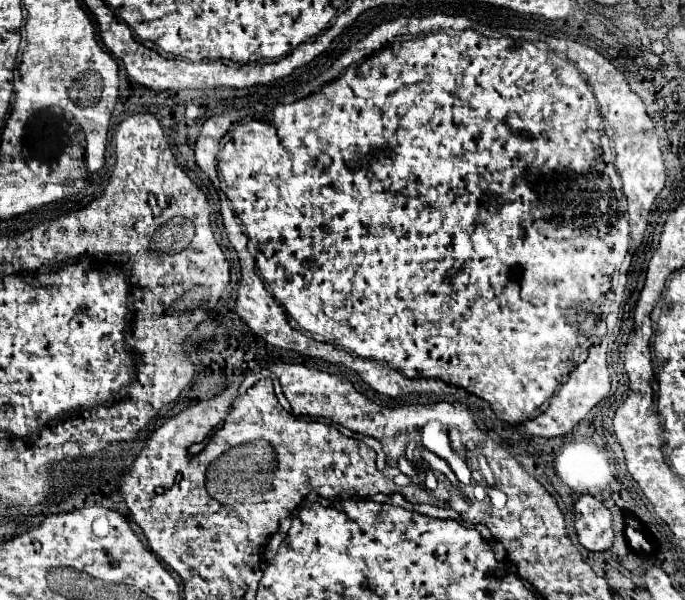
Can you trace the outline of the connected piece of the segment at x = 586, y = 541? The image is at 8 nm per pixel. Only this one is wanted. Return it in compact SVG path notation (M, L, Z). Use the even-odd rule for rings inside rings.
M581 495L573 505L573 513L577 539L587 551L605 551L611 547L611 513L601 501L591 495Z

